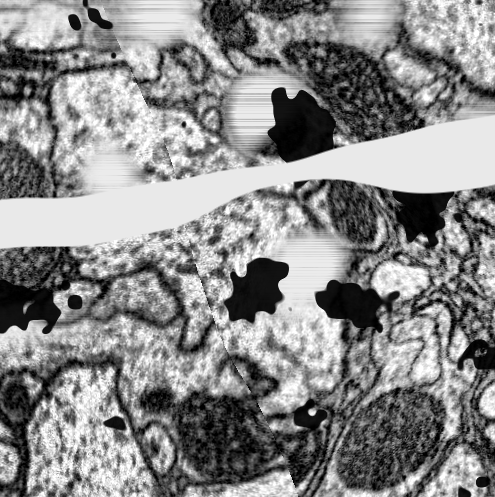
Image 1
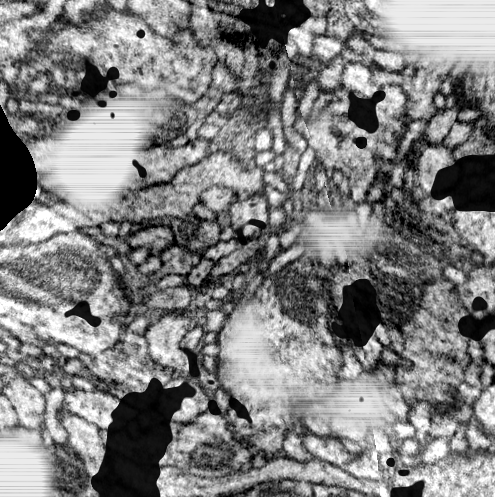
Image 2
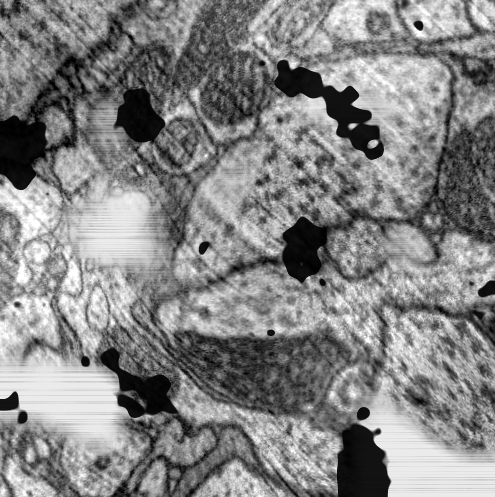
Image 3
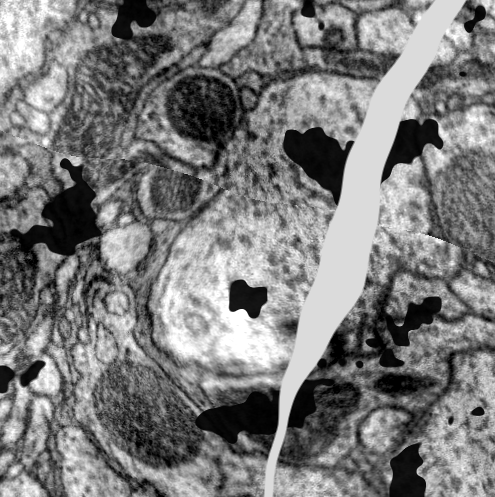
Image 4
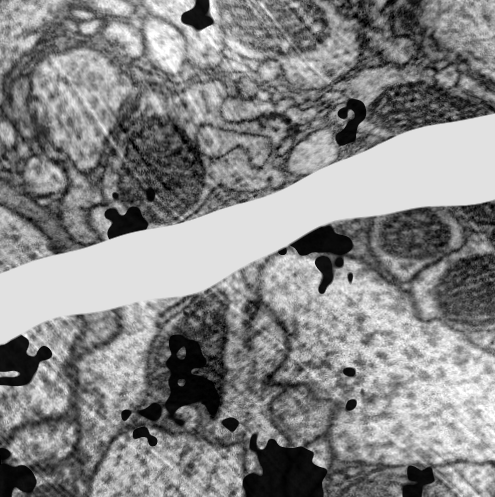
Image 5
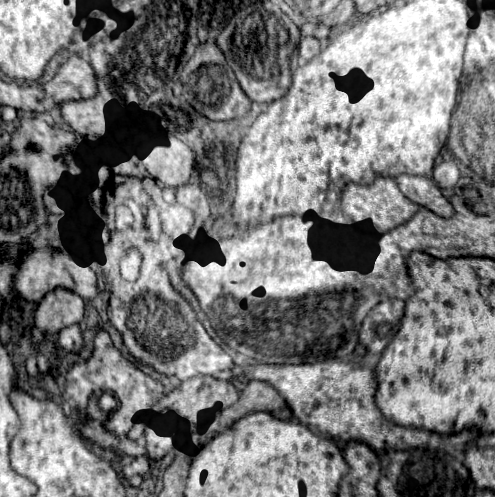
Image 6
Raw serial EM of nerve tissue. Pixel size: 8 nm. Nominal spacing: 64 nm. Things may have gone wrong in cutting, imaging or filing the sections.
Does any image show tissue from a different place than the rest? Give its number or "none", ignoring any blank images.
2

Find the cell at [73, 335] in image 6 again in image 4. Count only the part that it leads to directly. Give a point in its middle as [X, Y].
[41, 410]

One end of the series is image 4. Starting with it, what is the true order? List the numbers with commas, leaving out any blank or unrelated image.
4, 1, 5, 3, 6

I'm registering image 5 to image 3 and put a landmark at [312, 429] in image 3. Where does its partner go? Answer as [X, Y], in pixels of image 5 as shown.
[136, 404]

